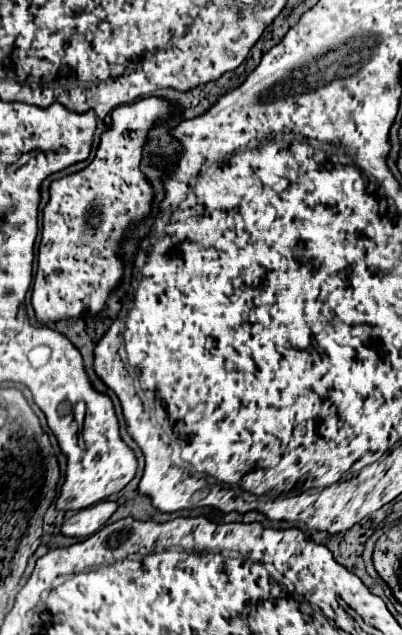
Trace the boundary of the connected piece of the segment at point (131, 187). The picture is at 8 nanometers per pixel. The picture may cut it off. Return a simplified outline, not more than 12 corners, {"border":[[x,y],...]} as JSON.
{"border":[[147,97],[111,113],[87,169],[51,183],[33,309],[95,315],[121,235],[151,211]]}

